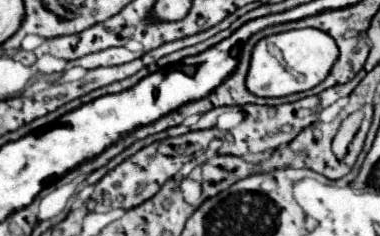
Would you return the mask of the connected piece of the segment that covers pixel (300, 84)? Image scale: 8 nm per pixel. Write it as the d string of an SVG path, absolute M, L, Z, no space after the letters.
M295 29L261 39L251 57L247 73L247 89L259 97L285 97L299 91L309 91L319 85L339 57L339 47L331 35L321 29Z

